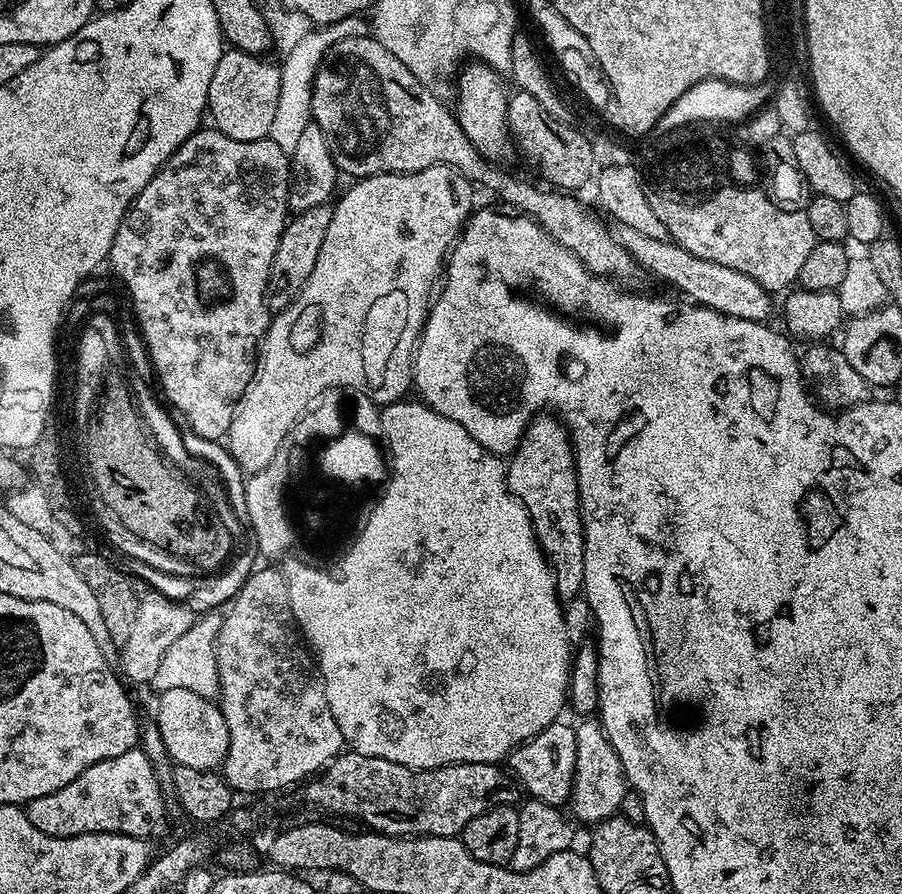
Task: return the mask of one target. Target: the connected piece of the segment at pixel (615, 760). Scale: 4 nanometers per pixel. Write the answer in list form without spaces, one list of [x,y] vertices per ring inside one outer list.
[[[584,718],[575,725],[576,745],[578,746],[578,758],[576,759],[576,773],[572,783],[572,796],[570,799],[571,815],[577,821],[595,826],[601,820],[608,820],[617,815],[620,803],[626,791],[624,779],[624,767],[614,750],[614,746],[608,741],[608,736],[600,724],[599,719]]]

